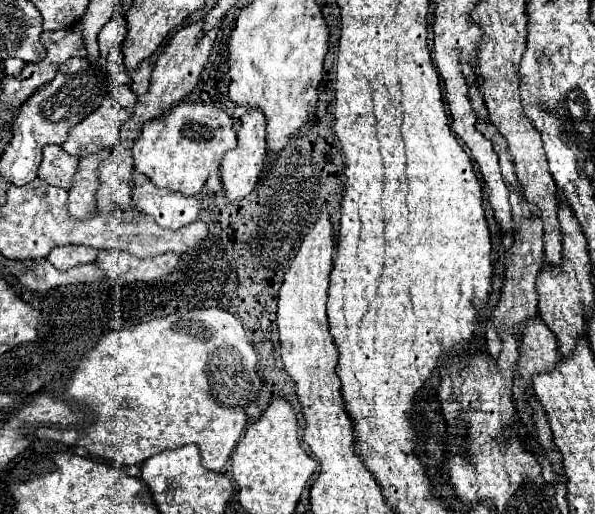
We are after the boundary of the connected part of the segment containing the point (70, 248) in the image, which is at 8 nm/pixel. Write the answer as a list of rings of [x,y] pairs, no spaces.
[[[65,245],[65,247],[53,247],[47,259],[61,271],[67,271],[75,265],[93,263],[97,259],[97,249],[85,247],[85,245]]]

